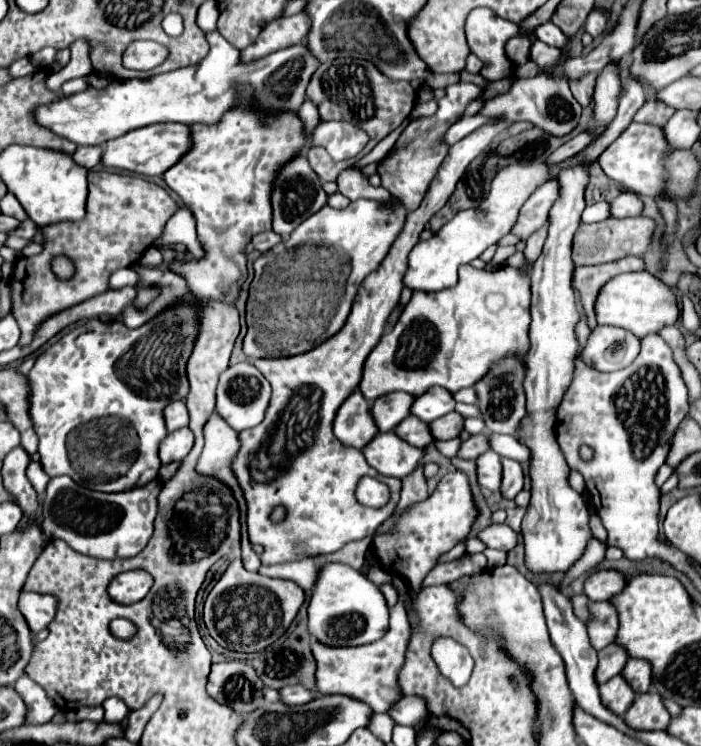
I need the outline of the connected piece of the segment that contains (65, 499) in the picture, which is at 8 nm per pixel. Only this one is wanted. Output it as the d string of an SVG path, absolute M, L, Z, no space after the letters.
M67 475L53 477L47 485L41 509L41 527L49 539L61 539L77 553L95 559L125 559L137 555L153 535L157 515L157 493L161 481L151 481L145 487L125 493L97 493L79 487Z

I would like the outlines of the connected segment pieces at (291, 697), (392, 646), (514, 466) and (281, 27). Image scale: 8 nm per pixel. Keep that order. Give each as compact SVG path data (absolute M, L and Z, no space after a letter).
M291 685L291 687L281 687L279 697L285 705L305 705L315 697L315 693L303 689L301 685Z
M393 575L393 587L397 589L397 605L391 607L391 625L389 633L375 643L361 645L361 647L325 647L319 641L311 641L311 653L317 661L315 671L315 687L323 695L347 695L365 705L369 705L375 713L387 713L389 707L399 701L403 695L397 687L397 673L403 665L405 649L411 637L411 627L407 623L405 601L409 599L407 581Z
M503 459L503 479L501 479L501 495L503 499L513 499L523 489L523 469L513 459Z
M305 13L271 21L269 25L265 25L265 29L261 29L257 41L241 51L241 63L257 61L277 49L287 49L289 45L301 43L307 31L309 31L309 19Z

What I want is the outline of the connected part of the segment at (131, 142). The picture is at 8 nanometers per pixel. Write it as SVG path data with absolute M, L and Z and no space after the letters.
M157 123L147 125L145 129L133 129L133 133L125 133L125 137L117 137L107 141L101 155L101 165L127 169L139 175L163 175L171 165L175 165L191 147L191 137L187 125L181 123Z

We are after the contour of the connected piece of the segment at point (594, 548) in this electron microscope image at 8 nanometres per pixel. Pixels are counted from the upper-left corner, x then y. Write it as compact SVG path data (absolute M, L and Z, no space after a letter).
M591 539L589 545L587 545L585 555L567 571L567 575L565 575L565 579L561 581L561 585L569 585L573 579L585 575L589 569L593 569L595 565L599 565L599 563L603 561L603 557L605 557L605 549L607 549L605 543L601 543L599 539Z

